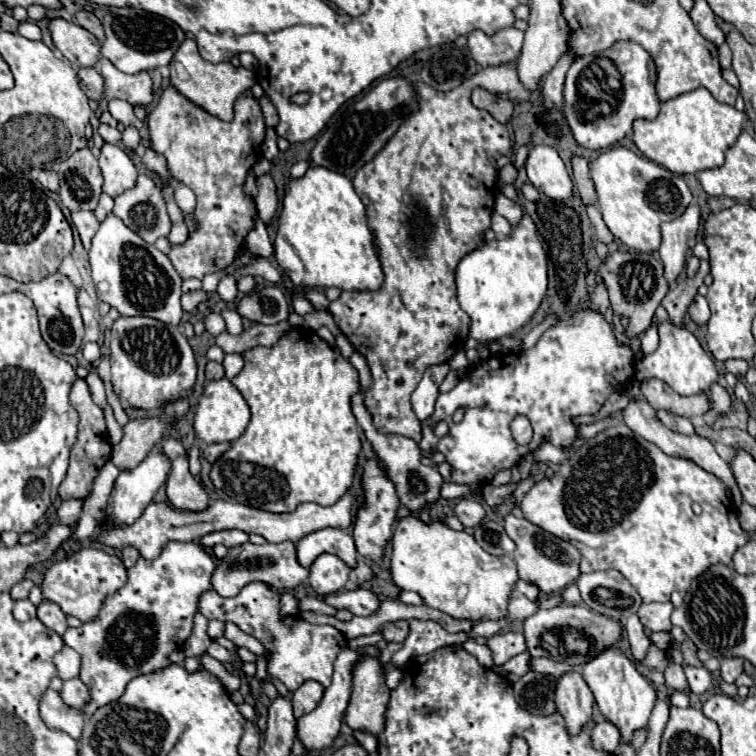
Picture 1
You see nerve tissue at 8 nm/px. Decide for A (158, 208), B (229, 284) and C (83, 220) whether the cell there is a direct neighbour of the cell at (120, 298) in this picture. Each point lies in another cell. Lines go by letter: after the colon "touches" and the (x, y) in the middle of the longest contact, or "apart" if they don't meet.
A: touches (130, 228)
B: apart
C: touches (94, 236)

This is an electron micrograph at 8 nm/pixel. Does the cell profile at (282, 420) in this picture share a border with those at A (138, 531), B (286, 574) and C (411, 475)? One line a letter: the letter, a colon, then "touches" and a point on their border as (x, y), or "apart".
A: touches (287, 511)
B: apart
C: touches (353, 413)

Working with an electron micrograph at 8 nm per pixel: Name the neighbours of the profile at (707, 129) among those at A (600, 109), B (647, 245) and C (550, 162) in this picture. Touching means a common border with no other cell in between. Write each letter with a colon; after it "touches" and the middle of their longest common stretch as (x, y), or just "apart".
A: touches (645, 119)
B: touches (663, 166)
C: apart

